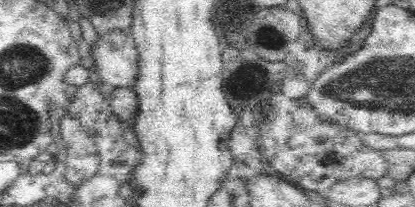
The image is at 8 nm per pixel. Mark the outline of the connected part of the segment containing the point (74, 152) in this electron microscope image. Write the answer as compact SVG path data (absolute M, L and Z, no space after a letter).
M65 114L60 121L60 136L67 148L65 177L70 186L79 186L90 181L98 173L96 143L86 134L78 119Z

